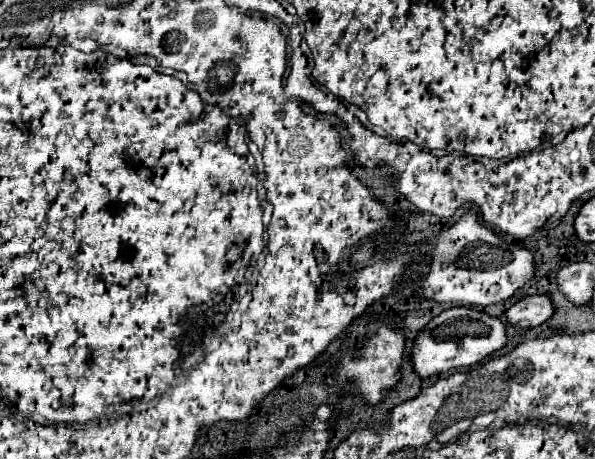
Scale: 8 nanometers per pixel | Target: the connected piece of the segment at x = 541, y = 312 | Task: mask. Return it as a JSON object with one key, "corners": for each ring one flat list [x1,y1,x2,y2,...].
{"corners":[[525,296,505,310,505,318,519,328,533,328,543,324,553,314,553,304,547,296]]}

